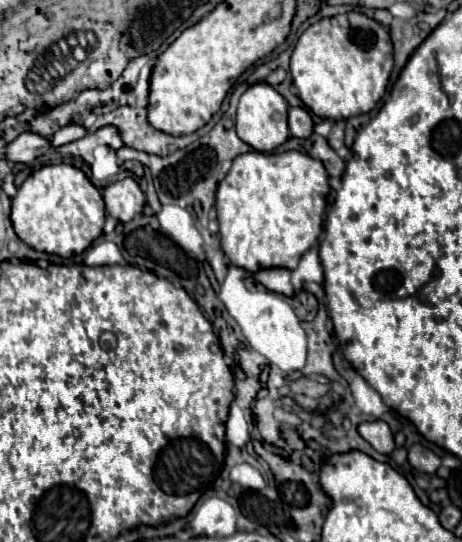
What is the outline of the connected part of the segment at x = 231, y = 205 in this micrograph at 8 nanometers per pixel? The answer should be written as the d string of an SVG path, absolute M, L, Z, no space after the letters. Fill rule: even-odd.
M248 152L240 154L226 178L218 184L216 192L216 212L218 212L218 238L224 254L234 266L240 266L252 274L268 268L286 268L294 270L300 256L310 250L320 232L326 211L326 196L330 192L328 174L322 162L302 154L302 152L280 152L280 154L262 154Z

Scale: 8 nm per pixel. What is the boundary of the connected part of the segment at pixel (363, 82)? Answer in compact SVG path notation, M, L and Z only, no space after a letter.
M360 12L314 22L296 42L290 72L300 100L320 118L342 120L370 112L386 92L392 72L392 40L388 30Z

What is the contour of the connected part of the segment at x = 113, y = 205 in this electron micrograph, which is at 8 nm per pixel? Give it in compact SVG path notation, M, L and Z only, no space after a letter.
M130 176L106 186L102 190L102 198L106 204L106 212L120 222L130 222L138 212L142 212L146 204L144 192Z

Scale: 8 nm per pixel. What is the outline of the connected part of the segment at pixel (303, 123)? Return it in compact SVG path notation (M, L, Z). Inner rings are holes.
M290 108L288 110L288 126L290 126L290 134L296 138L308 138L312 134L312 116L308 110L304 108Z

